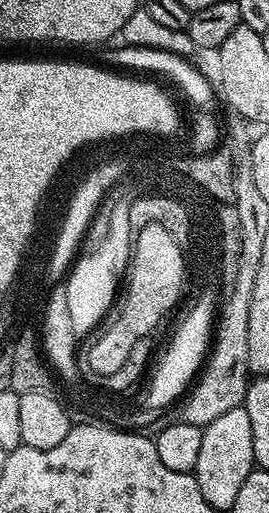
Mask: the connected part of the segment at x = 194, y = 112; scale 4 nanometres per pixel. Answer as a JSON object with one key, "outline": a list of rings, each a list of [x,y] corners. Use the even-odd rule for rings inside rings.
{"outline":[[[117,46],[107,53],[105,66],[122,73],[141,73],[146,77],[157,77],[163,84],[169,85],[180,103],[190,108],[190,119],[194,119],[194,147],[198,147],[198,151],[206,151],[206,147],[214,143],[214,135],[218,135],[218,126],[214,127],[214,108],[220,103],[216,98],[215,88],[214,91],[210,88],[205,73],[200,68],[193,67],[195,64],[191,60],[176,53],[168,53],[166,49]]]}

